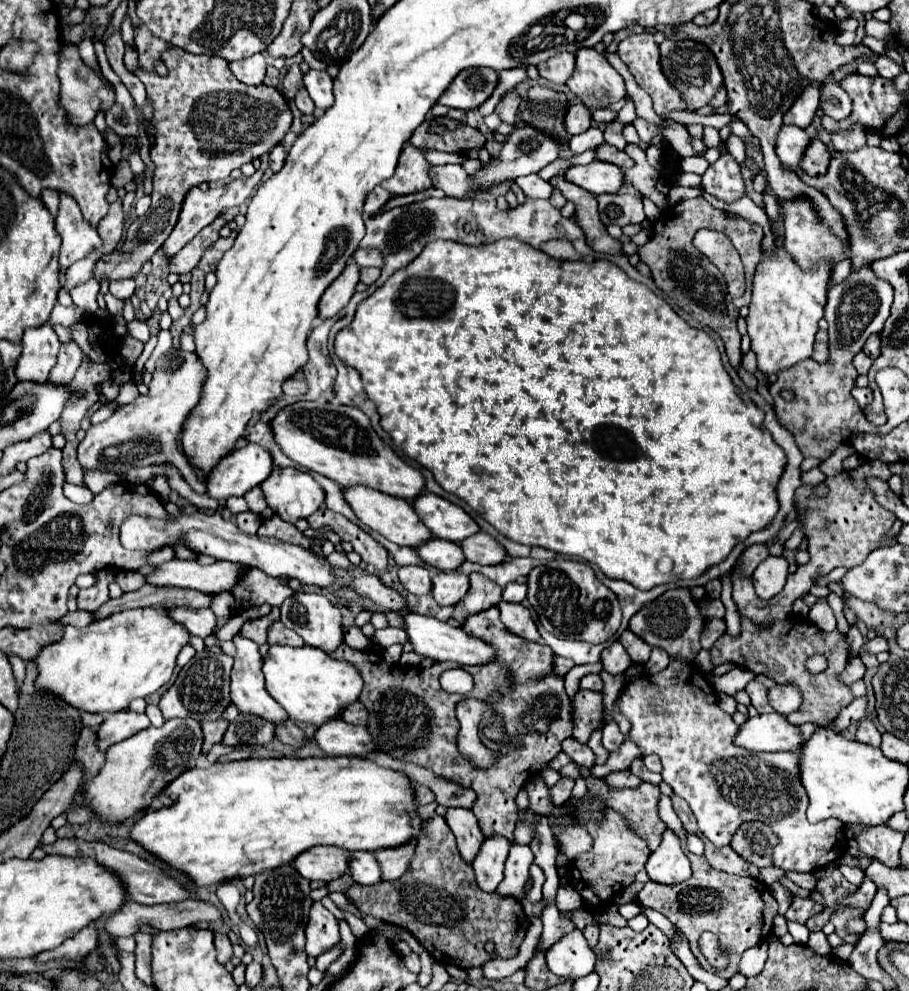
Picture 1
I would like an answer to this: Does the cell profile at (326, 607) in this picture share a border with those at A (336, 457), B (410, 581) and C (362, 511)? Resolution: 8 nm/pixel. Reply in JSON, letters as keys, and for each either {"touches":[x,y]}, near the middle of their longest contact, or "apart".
{"A":"apart","B":"apart","C":"apart"}

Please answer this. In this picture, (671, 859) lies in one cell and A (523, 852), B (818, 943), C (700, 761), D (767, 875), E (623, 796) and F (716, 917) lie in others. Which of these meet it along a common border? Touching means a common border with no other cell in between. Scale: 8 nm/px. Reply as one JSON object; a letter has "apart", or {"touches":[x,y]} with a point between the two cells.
{"A":"apart","B":"apart","C":"apart","D":"apart","E":{"touches":[661,841]},"F":{"touches":[669,884]}}

